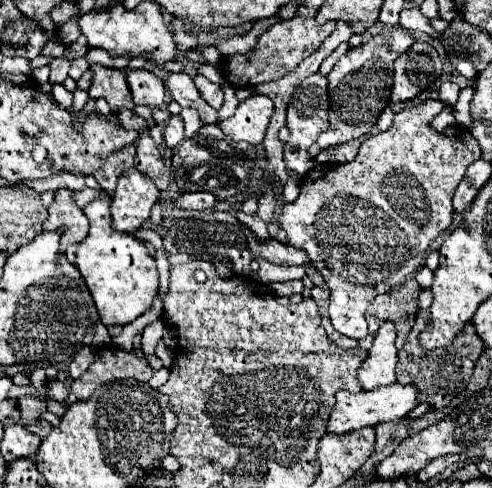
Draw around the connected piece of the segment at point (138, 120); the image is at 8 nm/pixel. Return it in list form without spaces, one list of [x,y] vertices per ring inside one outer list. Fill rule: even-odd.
[[[119,112],[117,118],[119,118],[121,124],[125,124],[125,128],[129,128],[129,130],[145,130],[145,128],[149,128],[149,122],[143,120],[141,116],[137,116],[135,112]]]

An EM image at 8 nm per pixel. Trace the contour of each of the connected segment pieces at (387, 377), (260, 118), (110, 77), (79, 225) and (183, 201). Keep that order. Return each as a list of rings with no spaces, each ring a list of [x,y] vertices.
[[[385,322],[379,328],[373,346],[367,350],[365,362],[357,370],[357,378],[363,390],[395,384],[395,366],[397,366],[395,336],[397,332],[393,322]]]
[[[255,94],[245,102],[241,102],[235,114],[223,120],[219,126],[233,140],[261,144],[265,138],[265,130],[269,126],[271,114],[273,114],[273,100],[263,94]]]
[[[91,66],[91,70],[95,72],[93,78],[93,86],[89,90],[89,96],[93,100],[103,98],[109,102],[111,112],[119,112],[121,108],[133,110],[133,98],[129,92],[129,84],[127,84],[127,76],[123,70],[111,70],[111,68],[103,68],[103,66]]]
[[[63,188],[55,192],[55,202],[49,206],[49,218],[43,224],[45,232],[65,228],[61,232],[61,254],[65,254],[69,244],[83,242],[87,238],[89,220],[79,206],[73,202],[73,192]]]
[[[187,192],[175,200],[175,206],[185,208],[185,210],[191,210],[191,208],[193,210],[209,210],[215,204],[217,204],[217,198],[211,192]]]

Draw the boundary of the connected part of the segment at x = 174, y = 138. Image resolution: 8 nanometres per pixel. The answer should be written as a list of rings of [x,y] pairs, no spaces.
[[[171,116],[171,118],[169,118],[169,122],[165,124],[163,138],[165,138],[165,146],[167,146],[169,150],[177,148],[177,146],[185,140],[185,134],[183,134],[183,120],[181,120],[181,116]]]

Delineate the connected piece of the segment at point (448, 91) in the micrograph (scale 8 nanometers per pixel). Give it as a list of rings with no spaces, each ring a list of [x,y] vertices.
[[[443,82],[441,88],[439,88],[439,100],[445,104],[445,106],[453,106],[457,102],[457,96],[459,96],[459,86],[455,82]]]

